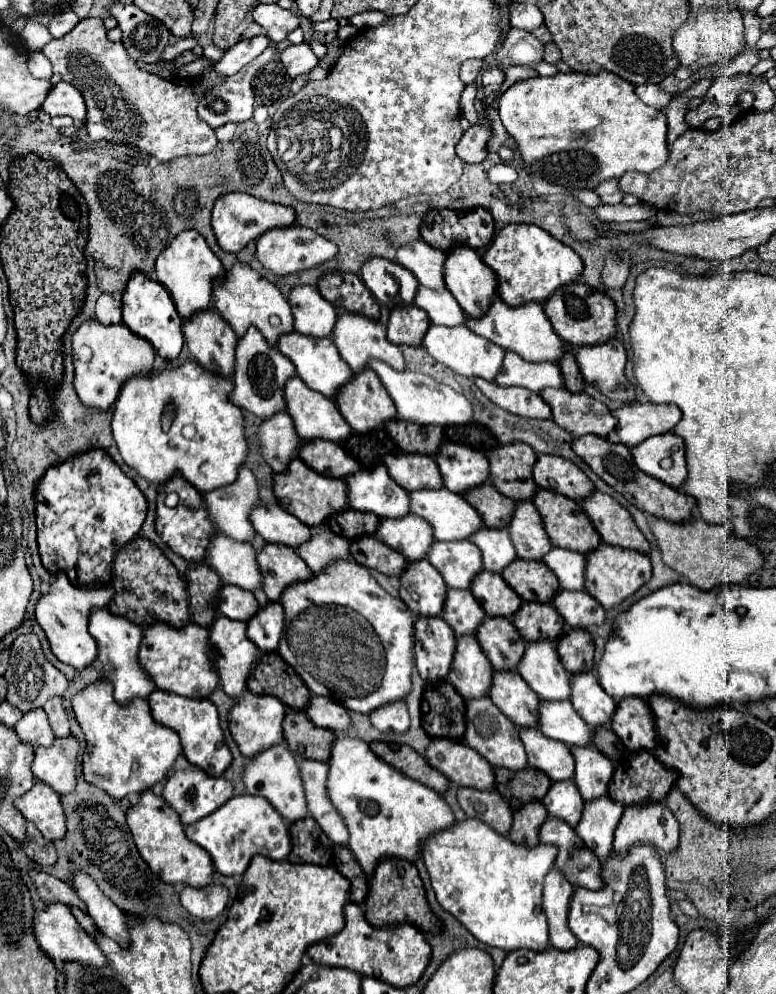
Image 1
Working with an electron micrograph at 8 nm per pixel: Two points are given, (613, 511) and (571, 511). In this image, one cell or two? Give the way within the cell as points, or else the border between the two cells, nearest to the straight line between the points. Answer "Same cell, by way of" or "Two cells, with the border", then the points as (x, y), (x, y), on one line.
Two cells, with the border (580, 501), (582, 509), (593, 523), (602, 541)

